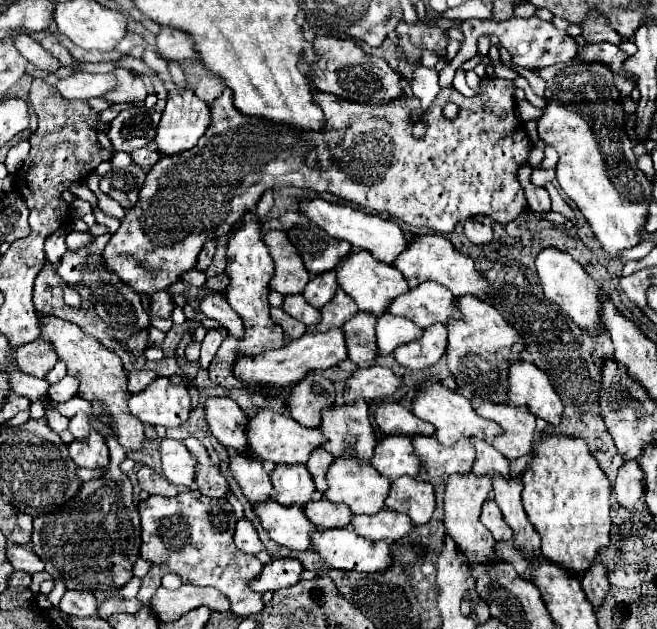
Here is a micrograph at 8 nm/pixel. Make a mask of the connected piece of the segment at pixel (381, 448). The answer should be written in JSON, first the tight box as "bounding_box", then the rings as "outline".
{"bounding_box":[371,435,421,481],"outline":[[[387,435],[379,439],[371,465],[387,479],[395,481],[403,475],[417,477],[421,461],[413,451],[411,439],[405,435]]]}

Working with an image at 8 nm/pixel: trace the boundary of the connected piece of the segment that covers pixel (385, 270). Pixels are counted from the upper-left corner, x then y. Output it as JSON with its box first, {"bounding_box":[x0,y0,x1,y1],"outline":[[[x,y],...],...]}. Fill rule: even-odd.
{"bounding_box":[335,251,409,317],"outline":[[[367,251],[349,253],[335,271],[337,271],[339,287],[357,303],[359,311],[373,313],[375,317],[381,317],[383,313],[387,313],[391,301],[409,291],[409,285],[407,285],[403,273],[399,273],[393,265],[383,265],[383,263],[375,261],[371,257],[371,253],[367,253]]]}

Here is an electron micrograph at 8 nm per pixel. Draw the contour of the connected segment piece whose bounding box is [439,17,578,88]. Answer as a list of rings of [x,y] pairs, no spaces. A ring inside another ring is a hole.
[[[511,17],[507,21],[493,21],[493,19],[467,19],[461,25],[461,31],[465,35],[465,41],[461,43],[459,53],[444,69],[439,72],[439,85],[441,88],[448,87],[453,83],[455,71],[459,65],[463,65],[477,54],[478,39],[481,35],[495,35],[501,41],[501,47],[505,47],[511,53],[513,65],[539,71],[543,67],[551,67],[557,63],[567,63],[577,54],[578,44],[566,31],[555,29],[549,21],[543,21],[539,17],[529,17],[529,19],[517,19]]]

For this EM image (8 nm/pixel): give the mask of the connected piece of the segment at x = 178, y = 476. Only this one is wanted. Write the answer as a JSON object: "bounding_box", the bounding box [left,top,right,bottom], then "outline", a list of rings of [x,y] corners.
{"bounding_box":[161,439,197,487],"outline":[[[163,439],[161,443],[161,461],[163,461],[163,475],[183,487],[191,487],[195,483],[195,467],[197,461],[183,445],[183,441]]]}

